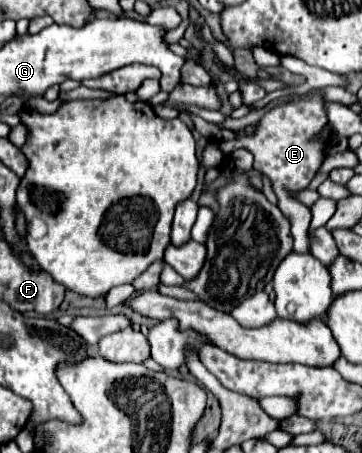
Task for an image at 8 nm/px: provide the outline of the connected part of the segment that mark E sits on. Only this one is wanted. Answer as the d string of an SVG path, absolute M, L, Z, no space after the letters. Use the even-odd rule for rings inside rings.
M316 95L310 99L300 99L300 101L292 101L286 103L282 107L276 107L272 111L268 111L262 119L260 125L256 129L256 133L252 137L244 137L244 139L232 139L232 141L222 141L222 151L224 153L232 153L240 147L252 151L254 155L254 169L262 171L264 175L270 177L272 185L274 185L274 193L278 197L278 207L280 211L288 217L291 224L291 233L294 237L294 251L296 253L310 253L310 239L308 239L308 225L311 221L311 210L298 203L296 199L290 197L292 191L300 191L306 189L308 183L312 181L312 177L316 175L318 167L324 161L324 145L322 143L314 143L312 137L316 133L320 133L320 129L328 123L326 119L326 111L324 111L324 97Z

